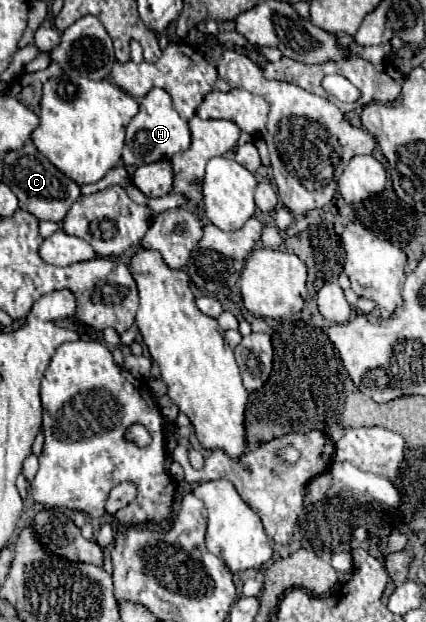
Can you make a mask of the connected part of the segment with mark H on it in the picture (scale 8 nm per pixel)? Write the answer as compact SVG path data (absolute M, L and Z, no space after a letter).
M154 88L140 102L140 112L130 120L126 128L126 144L122 160L126 166L138 168L142 164L152 164L158 160L170 160L170 156L190 148L190 128L184 118L174 110L172 98L166 90Z

